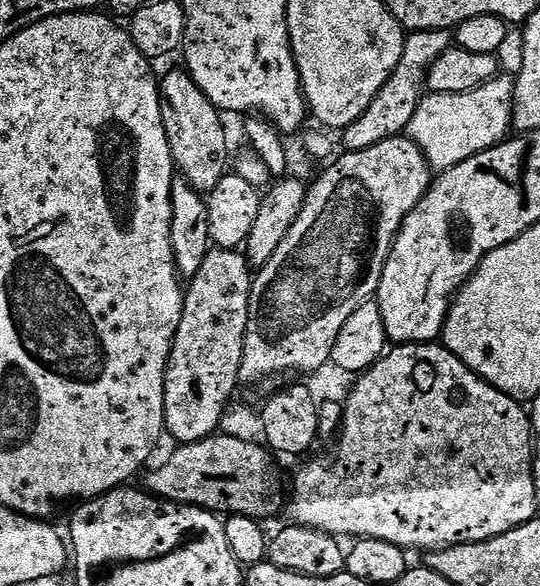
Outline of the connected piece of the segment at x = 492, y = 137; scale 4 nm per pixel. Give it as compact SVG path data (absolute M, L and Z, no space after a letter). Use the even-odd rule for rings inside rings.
M501 75L474 87L474 91L457 93L433 93L425 95L410 119L406 136L426 155L433 170L443 171L466 163L474 155L492 149L509 136L512 129L515 80Z

